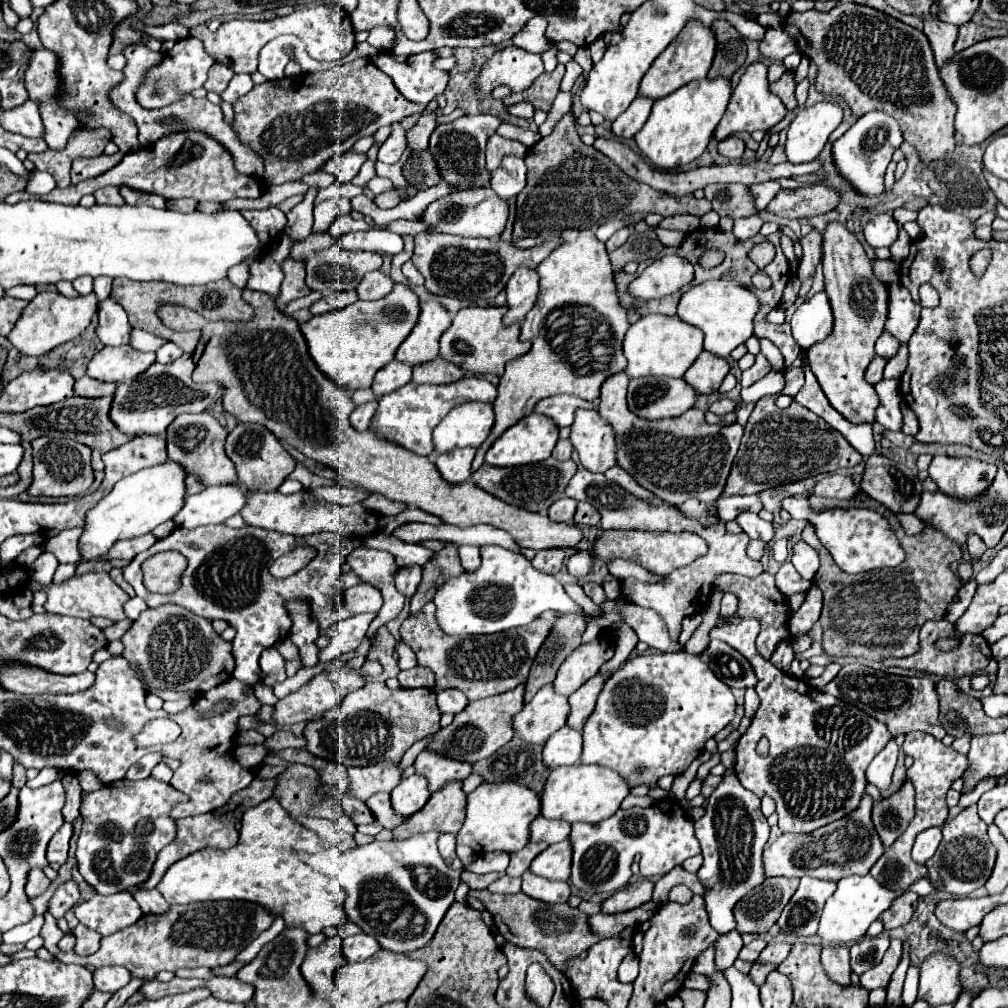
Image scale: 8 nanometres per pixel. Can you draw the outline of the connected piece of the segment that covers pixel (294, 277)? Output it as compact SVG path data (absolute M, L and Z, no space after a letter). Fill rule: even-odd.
M287 259L283 263L283 273L285 273L285 279L281 283L281 295L277 299L279 309L283 309L289 301L311 293L309 287L305 285L305 261Z

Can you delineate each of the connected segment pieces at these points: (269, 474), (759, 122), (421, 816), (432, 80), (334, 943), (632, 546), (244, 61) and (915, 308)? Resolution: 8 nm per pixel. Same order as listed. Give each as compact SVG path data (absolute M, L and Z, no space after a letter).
M239 423L227 437L227 457L235 463L239 481L251 491L273 491L295 469L295 459L275 439L275 435L259 423Z
M761 61L751 63L745 69L745 73L741 75L741 79L739 79L735 91L733 91L731 103L727 107L727 113L723 115L723 119L719 121L719 125L717 125L715 133L713 133L713 139L723 141L729 135L741 133L741 131L747 131L747 133L753 133L753 131L769 131L769 129L773 129L785 117L785 113L787 113L787 109L785 109L783 101L769 91L767 65L761 63Z
M449 781L445 787L435 791L421 811L413 817L407 817L399 829L393 831L393 837L405 839L425 831L447 831L457 833L465 821L465 799L463 781Z
M433 51L409 57L379 53L371 59L371 63L385 75L389 75L399 93L405 95L409 101L427 105L431 99L443 93L449 83L449 73L437 69L433 65L435 59L437 55Z
M341 937L325 939L317 949L309 949L305 961L301 965L301 973L305 981L311 985L317 997L323 997L333 987L333 973L337 967L345 965L345 957L341 953Z
M603 531L601 539L593 545L593 553L597 559L601 559L603 563L609 563L617 557L621 559L629 559L635 561L637 565L645 567L647 571L655 573L655 575L665 575L671 573L677 567L683 567L691 561L695 561L697 557L701 557L705 553L707 545L705 541L701 541L701 537L697 537L695 533L619 533L619 531Z
M307 9L295 11L291 15L285 17L275 17L271 21L227 21L219 27L217 33L211 33L207 29L207 25L197 25L195 29L191 29L193 37L199 37L205 43L205 49L215 57L215 61L219 63L227 63L235 73L255 73L255 59L261 51L261 47L271 41L277 35L285 35L285 33L293 33L293 35L307 35Z
M891 281L887 283L889 291L889 313L885 329L889 329L901 343L907 343L913 335L913 329L917 327L917 313L921 311L921 305L915 305L911 301L909 291L899 283Z

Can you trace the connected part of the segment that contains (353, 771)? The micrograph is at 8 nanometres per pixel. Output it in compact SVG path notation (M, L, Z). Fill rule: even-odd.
M381 761L369 767L349 767L349 795L367 801L371 795L379 791L393 791L395 785L399 785L403 775L403 769L399 769L399 763Z

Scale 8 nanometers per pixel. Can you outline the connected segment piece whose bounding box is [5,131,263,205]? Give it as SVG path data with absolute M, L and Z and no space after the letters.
M181 131L181 133L171 133L167 137L161 137L159 141L153 143L153 147L145 147L139 151L133 151L121 159L121 163L109 173L103 173L101 177L95 179L85 179L81 183L69 185L65 189L53 189L47 195L31 195L27 191L11 193L5 197L5 203L19 203L27 199L39 199L39 201L51 201L51 203L61 203L61 205L77 205L79 199L87 193L95 193L101 187L107 185L117 185L117 187L131 187L147 193L157 193L165 199L181 199L181 197L193 197L197 201L217 201L225 203L235 197L261 197L263 193L263 181L257 177L249 177L239 173L233 167L233 157L231 153L215 141L211 135L203 131Z

